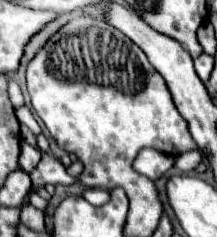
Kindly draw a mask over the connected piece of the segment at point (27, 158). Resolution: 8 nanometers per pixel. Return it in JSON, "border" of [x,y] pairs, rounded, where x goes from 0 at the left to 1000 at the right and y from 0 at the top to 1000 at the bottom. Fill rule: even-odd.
{"border":[[[106,586],[106,603],[97,603],[97,662],[88,662],[97,705],[115,705],[115,722],[134,730],[134,722],[161,713],[161,696],[171,696],[180,671],[189,671],[180,629],[161,629],[152,612],[134,612],[134,603]]]}

